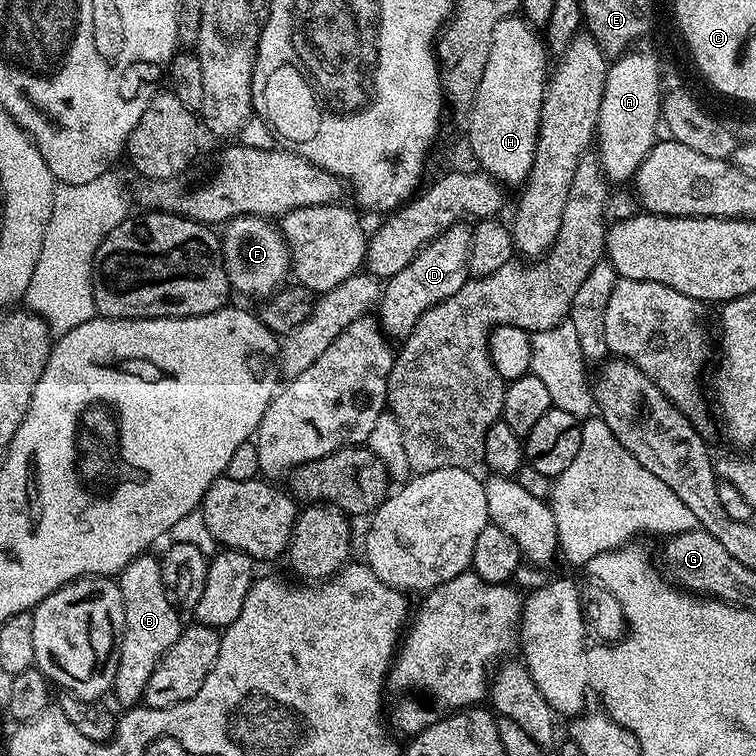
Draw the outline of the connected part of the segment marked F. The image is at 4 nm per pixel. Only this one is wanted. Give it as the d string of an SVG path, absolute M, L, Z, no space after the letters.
M236 216L227 221L221 237L221 252L227 266L229 285L244 294L267 298L275 295L287 283L291 259L284 237L265 217Z

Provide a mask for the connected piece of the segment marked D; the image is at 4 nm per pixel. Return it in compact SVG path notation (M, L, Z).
M457 222L445 232L439 232L408 266L386 280L378 301L378 319L389 337L403 338L410 335L418 318L422 318L426 310L450 298L450 294L462 290L462 286L470 278L472 228L464 224L467 223Z

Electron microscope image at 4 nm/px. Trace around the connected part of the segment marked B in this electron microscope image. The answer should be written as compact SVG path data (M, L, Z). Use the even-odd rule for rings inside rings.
M155 555L135 556L119 573L118 583L124 603L124 626L120 633L118 662L110 692L123 706L136 706L144 699L146 682L150 682L154 666L158 666L164 651L178 642L182 631L181 613L172 605L172 599L162 586L160 561Z

